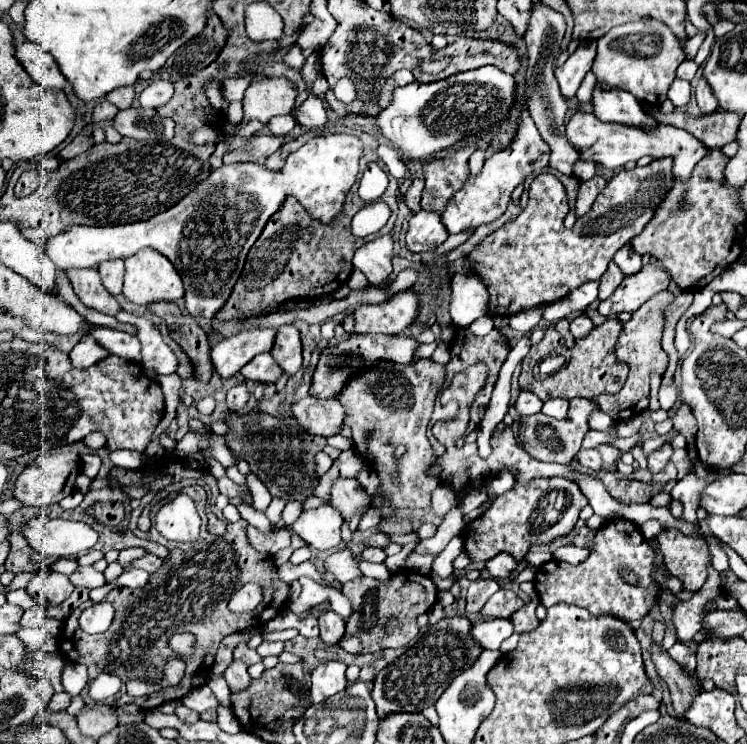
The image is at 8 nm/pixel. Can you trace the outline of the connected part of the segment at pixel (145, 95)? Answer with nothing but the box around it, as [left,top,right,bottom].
[140,78,174,108]

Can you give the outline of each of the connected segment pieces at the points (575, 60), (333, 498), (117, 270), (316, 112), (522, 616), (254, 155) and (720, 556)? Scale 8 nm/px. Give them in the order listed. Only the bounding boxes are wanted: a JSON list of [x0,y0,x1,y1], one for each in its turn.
[[554,42,596,98],[328,478,370,520],[98,260,124,296],[292,94,328,128],[512,598,540,634],[222,136,282,164],[697,508,729,572]]

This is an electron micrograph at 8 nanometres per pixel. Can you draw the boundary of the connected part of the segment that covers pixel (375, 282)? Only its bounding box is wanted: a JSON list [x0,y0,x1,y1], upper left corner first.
[352,234,394,286]

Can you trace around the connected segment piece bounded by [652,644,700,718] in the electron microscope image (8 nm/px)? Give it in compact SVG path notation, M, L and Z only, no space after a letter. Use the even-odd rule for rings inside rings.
M652 644L652 660L656 664L658 676L670 688L670 696L672 696L672 704L674 704L676 714L680 718L684 718L684 712L688 710L690 702L694 700L696 686L700 686L700 682L688 678L686 672L682 670L682 666L678 666L664 650L660 650L658 644Z

